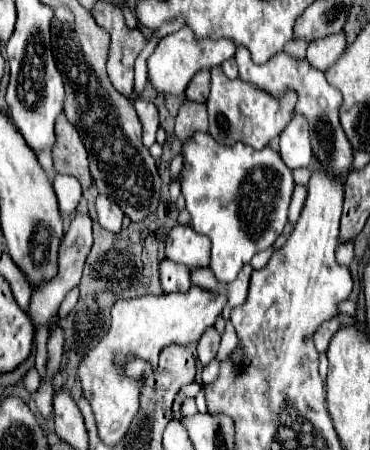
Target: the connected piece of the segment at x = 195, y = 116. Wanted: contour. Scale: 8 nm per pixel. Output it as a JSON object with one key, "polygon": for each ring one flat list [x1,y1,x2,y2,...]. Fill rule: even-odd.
{"polygon":[[185,99,175,119,175,135,183,141,193,131,207,131,207,123,209,123,207,107]]}

